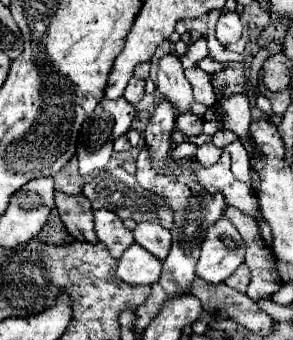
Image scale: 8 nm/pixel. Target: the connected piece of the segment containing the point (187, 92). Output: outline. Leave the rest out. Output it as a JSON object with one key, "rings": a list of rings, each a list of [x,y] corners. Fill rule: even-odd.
{"rings":[[[168,52],[160,58],[156,84],[158,84],[158,90],[176,104],[176,114],[184,112],[184,110],[192,110],[194,114],[198,114],[202,118],[204,112],[208,110],[208,106],[194,102],[192,88],[190,88],[188,80],[184,78],[184,68],[180,64],[180,58],[174,56],[172,52]]]}

